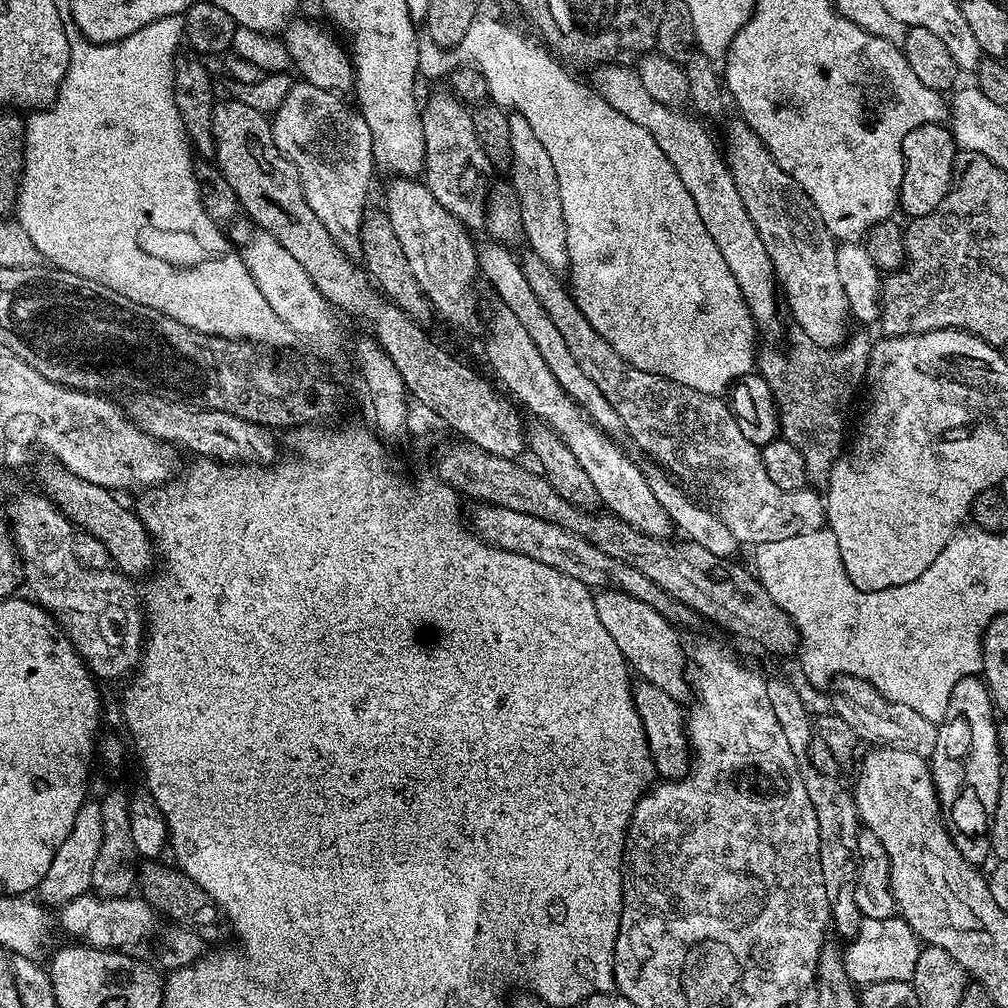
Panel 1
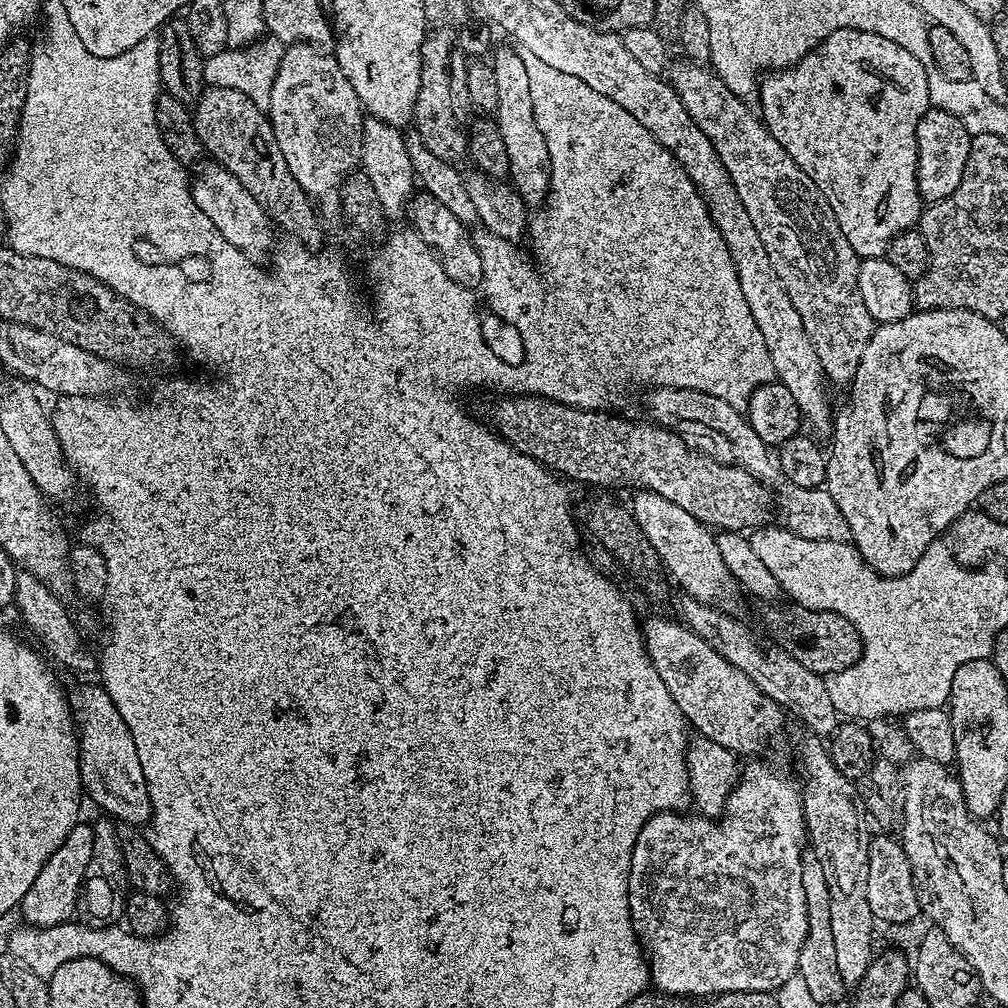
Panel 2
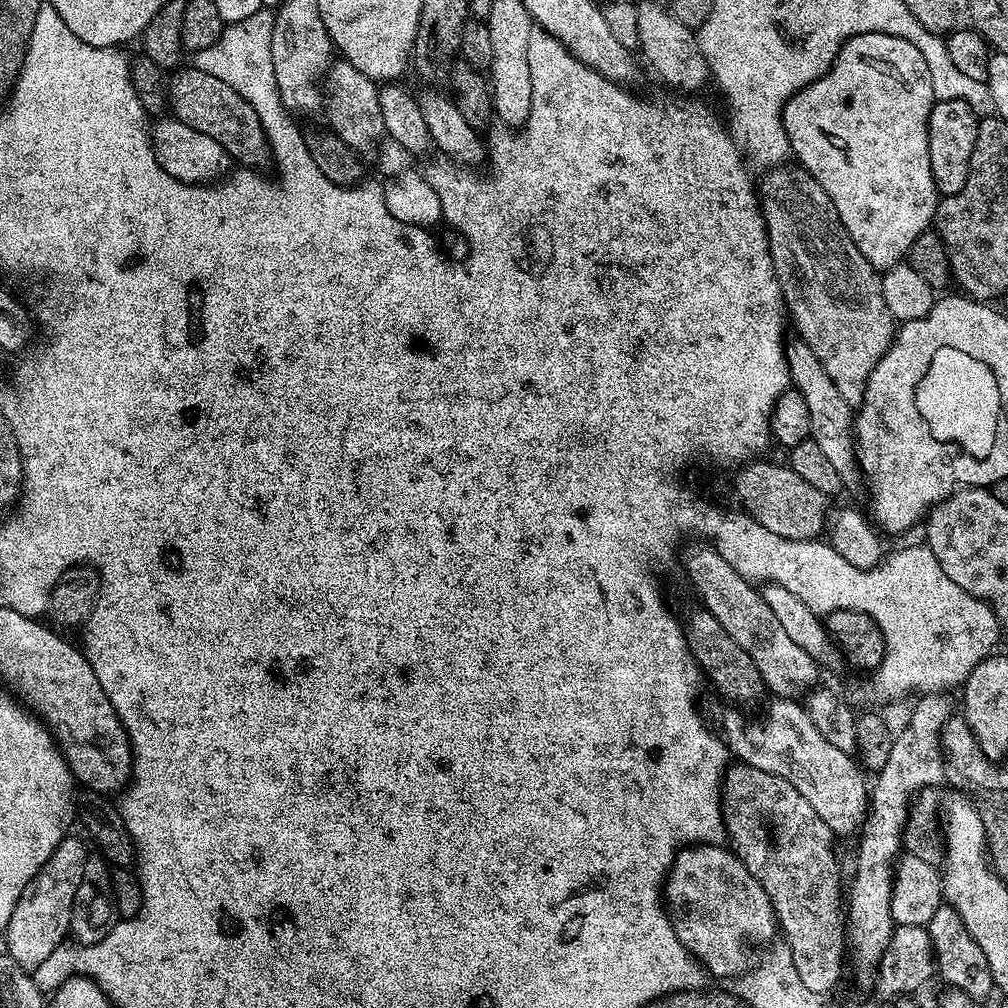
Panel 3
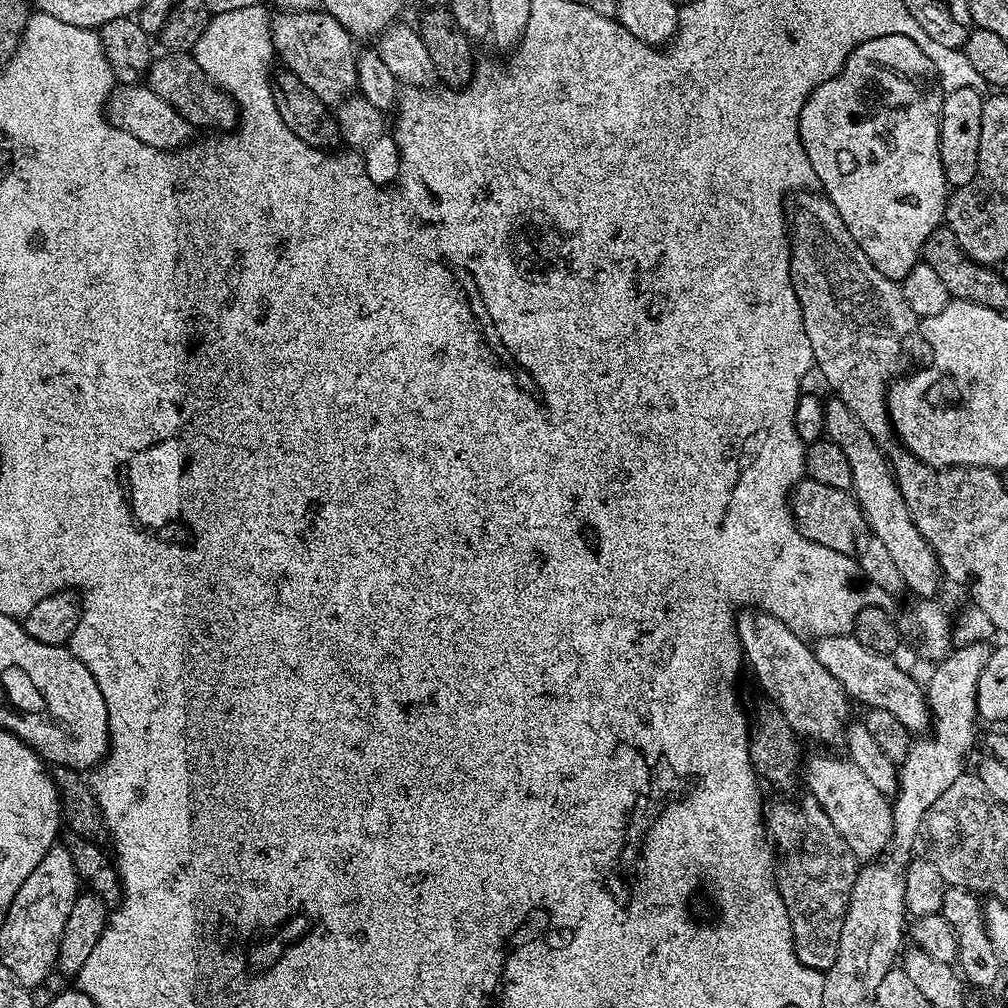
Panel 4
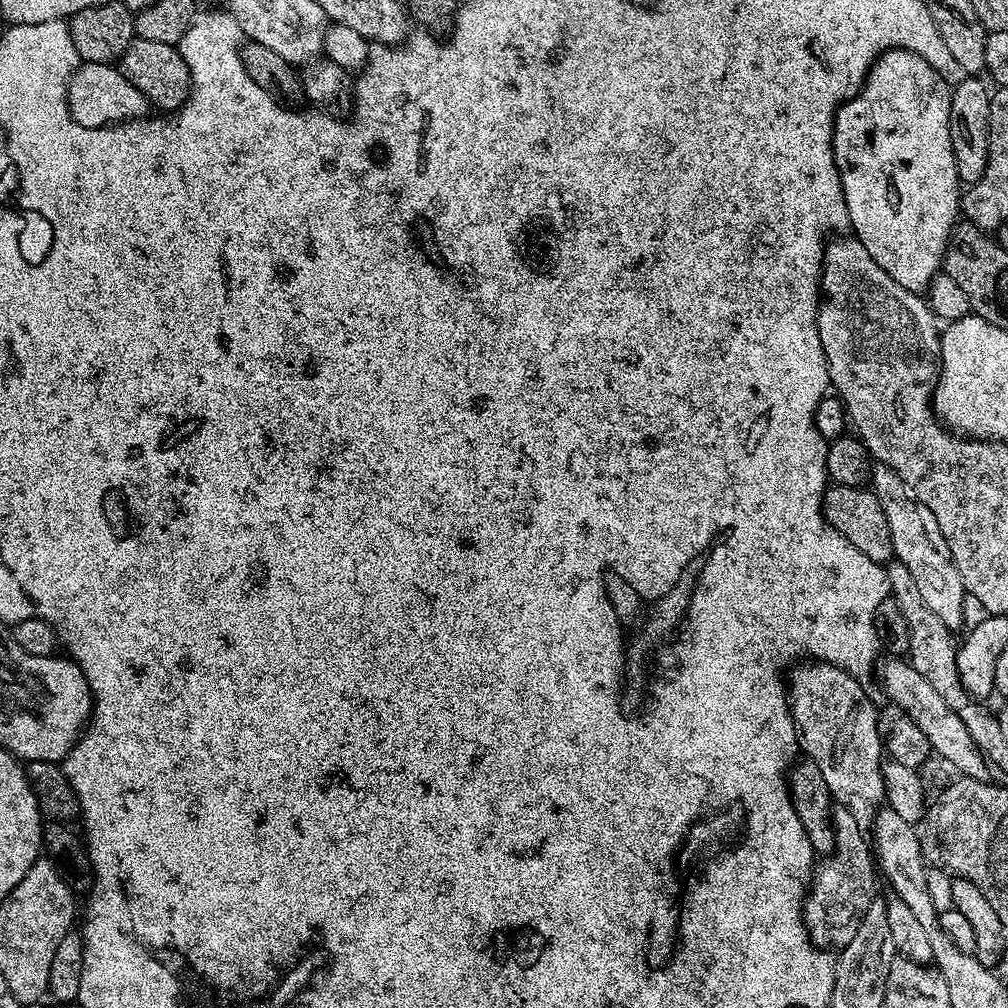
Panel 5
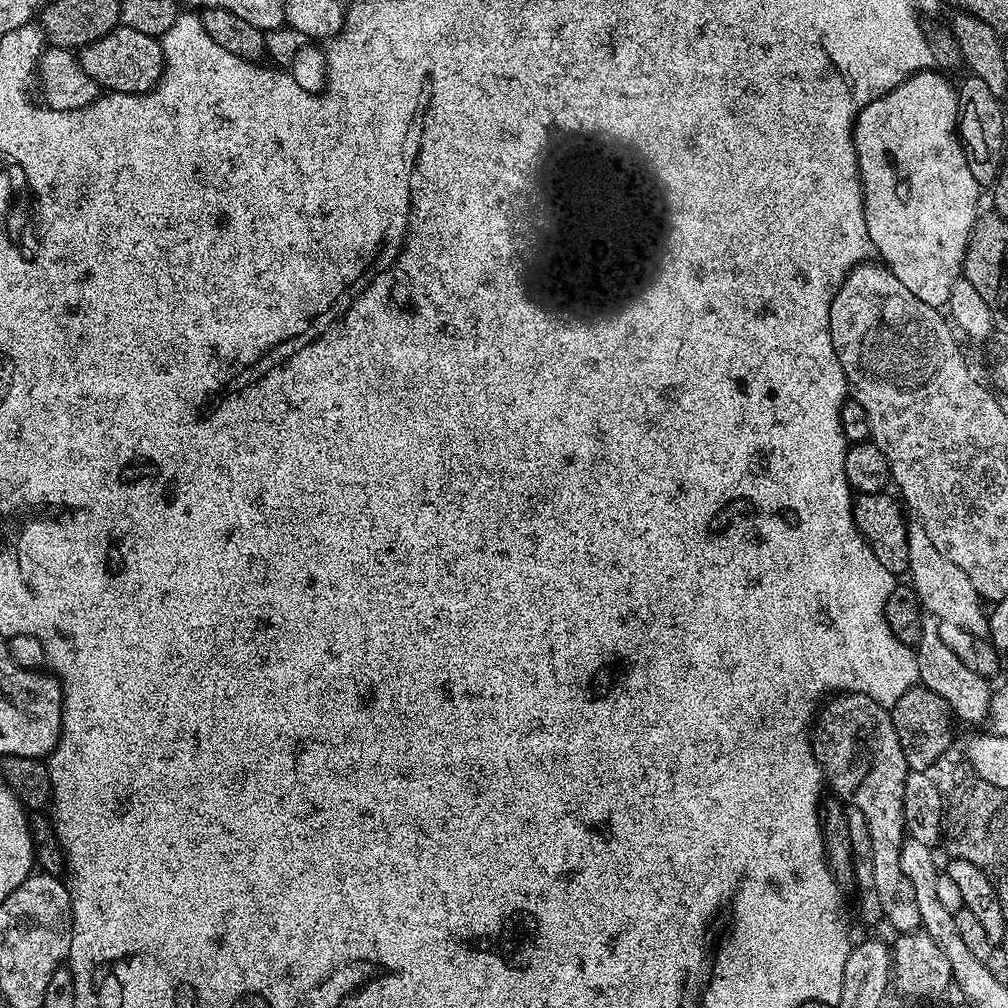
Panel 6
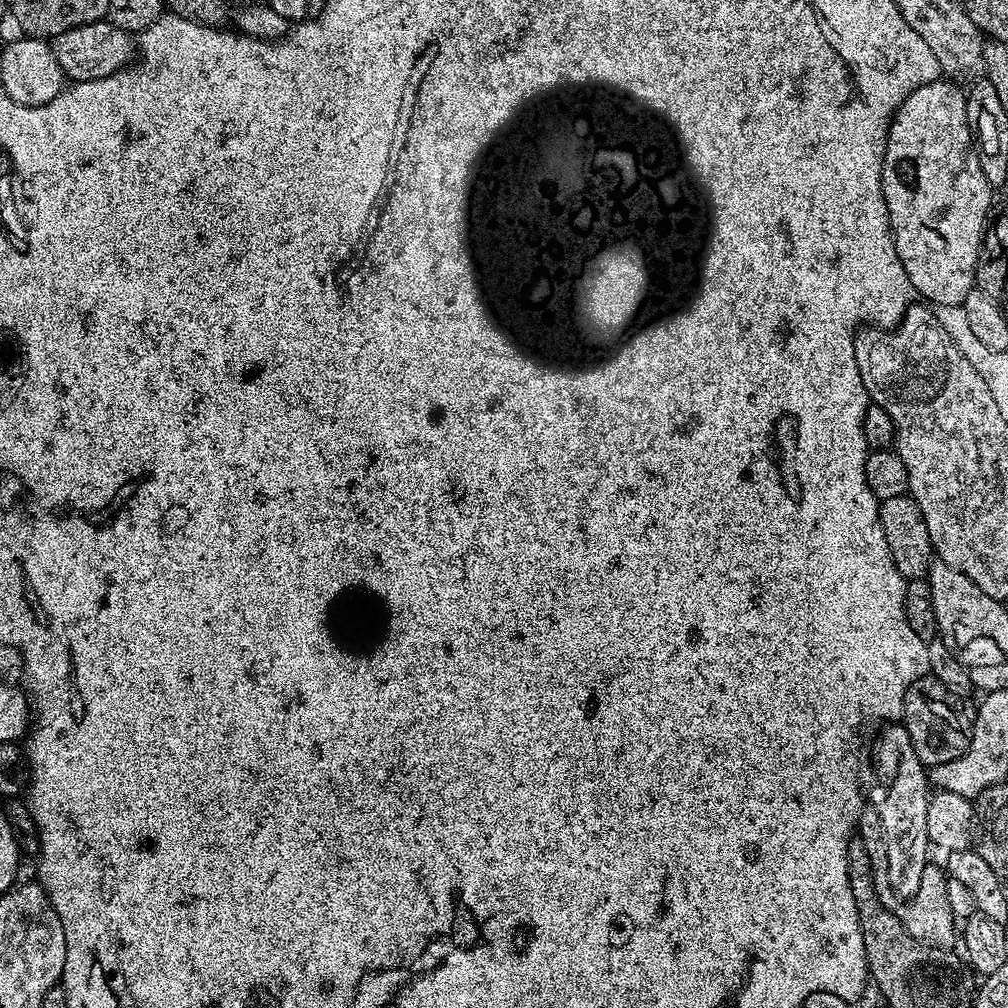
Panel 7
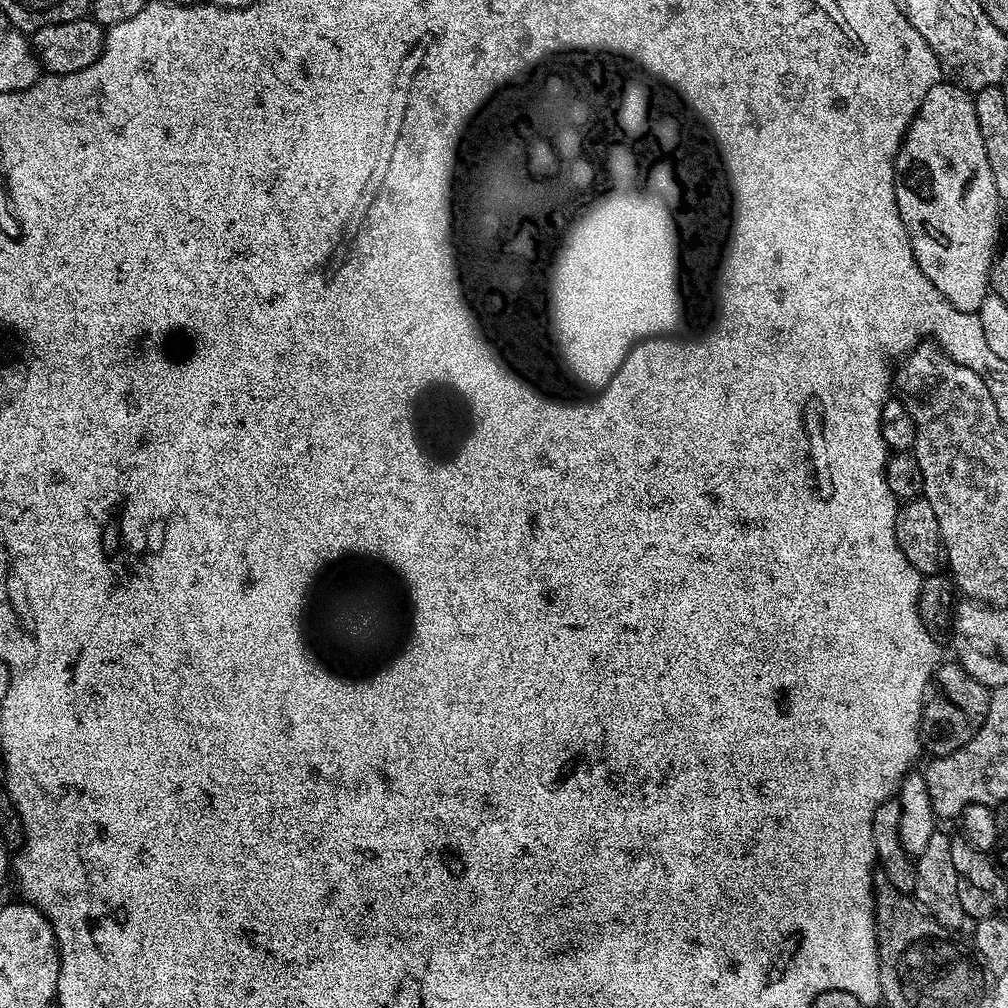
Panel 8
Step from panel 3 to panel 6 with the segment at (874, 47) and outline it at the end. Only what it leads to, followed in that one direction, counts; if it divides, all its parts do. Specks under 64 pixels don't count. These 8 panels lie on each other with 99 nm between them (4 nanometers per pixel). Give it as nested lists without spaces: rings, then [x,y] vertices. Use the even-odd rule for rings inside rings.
[[[936,70],[915,72],[894,86],[894,90],[863,108],[852,128],[856,166],[864,188],[866,230],[875,255],[881,256],[883,267],[892,272],[914,298],[922,298],[926,306],[938,309],[947,305],[954,282],[961,279],[968,239],[981,211],[982,186],[974,174],[970,174],[968,155],[960,142],[960,103],[956,93],[954,84],[939,76]]]

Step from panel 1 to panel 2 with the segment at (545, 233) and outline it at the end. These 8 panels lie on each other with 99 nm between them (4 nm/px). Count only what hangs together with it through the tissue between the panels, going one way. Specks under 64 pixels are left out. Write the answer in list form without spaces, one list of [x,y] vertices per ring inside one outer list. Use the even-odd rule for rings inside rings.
[[[515,47],[512,48],[498,49],[496,57],[490,60],[498,81],[498,110],[494,119],[500,127],[502,142],[506,142],[511,187],[524,199],[525,205],[543,205],[548,199],[550,186],[550,158],[546,150],[546,138],[542,130],[538,130],[538,122],[534,118],[534,102],[530,98],[530,78],[526,75],[525,57]]]

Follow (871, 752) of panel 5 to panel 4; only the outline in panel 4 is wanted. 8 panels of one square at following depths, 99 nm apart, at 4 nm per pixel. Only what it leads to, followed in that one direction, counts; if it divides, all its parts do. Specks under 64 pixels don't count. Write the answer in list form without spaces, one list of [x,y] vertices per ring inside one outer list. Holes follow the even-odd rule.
[[[744,610],[738,616],[740,648],[745,661],[752,663],[756,671],[756,680],[765,692],[767,699],[776,705],[776,709],[786,718],[786,722],[797,737],[809,736],[812,740],[821,740],[832,744],[845,739],[845,729],[850,723],[848,707],[850,701],[844,693],[844,687],[818,662],[815,651],[808,648],[803,639],[784,625],[770,612]]]

